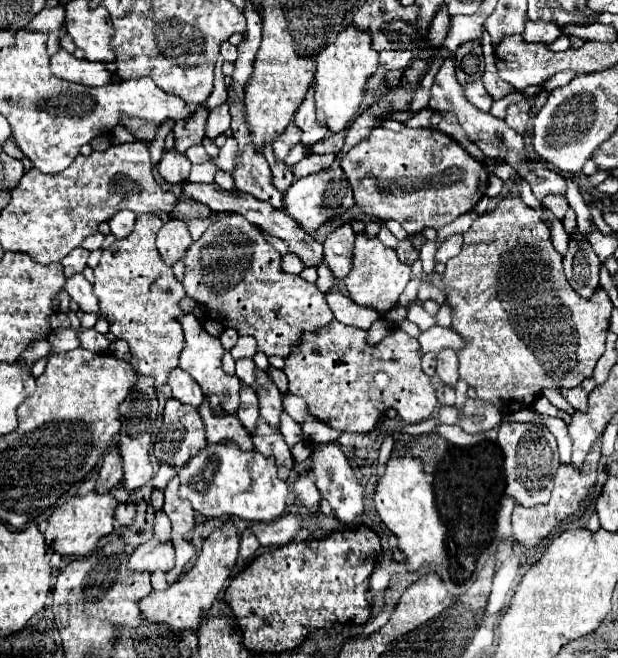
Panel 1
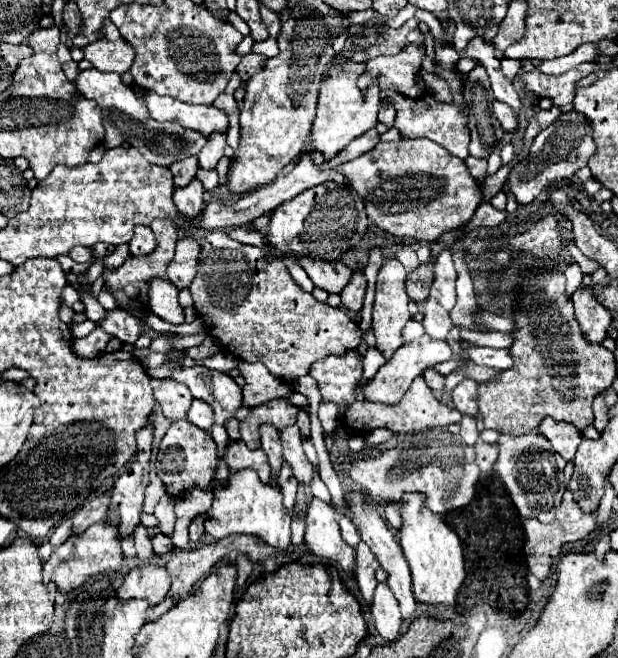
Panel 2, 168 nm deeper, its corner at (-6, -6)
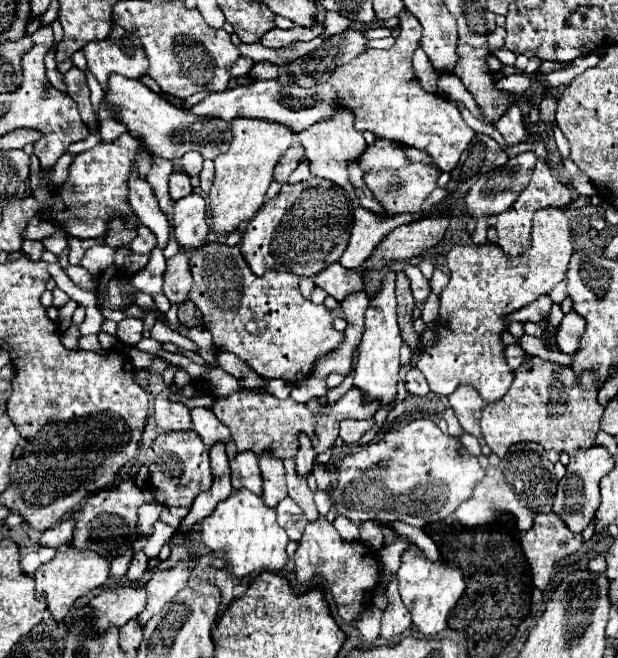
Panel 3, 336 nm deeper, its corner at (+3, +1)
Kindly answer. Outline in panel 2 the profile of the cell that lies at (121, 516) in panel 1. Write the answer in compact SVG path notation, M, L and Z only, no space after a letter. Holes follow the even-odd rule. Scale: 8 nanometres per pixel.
M138 525L138 527L134 529L132 539L134 539L134 545L136 545L138 557L140 557L142 561L148 559L148 557L152 555L152 541L150 541L150 535L148 535L146 527L144 527L144 525Z

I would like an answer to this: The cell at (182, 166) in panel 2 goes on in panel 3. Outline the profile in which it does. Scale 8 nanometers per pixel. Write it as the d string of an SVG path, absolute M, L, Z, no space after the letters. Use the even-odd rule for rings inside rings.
M173 172L173 176L169 178L169 196L171 196L171 202L177 202L177 200L189 196L191 192L193 190L191 190L191 184L189 184L187 174Z

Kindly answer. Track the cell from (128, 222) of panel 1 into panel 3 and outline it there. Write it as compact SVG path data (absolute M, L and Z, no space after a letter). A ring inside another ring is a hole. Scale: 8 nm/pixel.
M139 226L139 234L137 234L137 238L131 242L129 248L131 248L135 254L149 254L149 252L155 248L155 244L157 244L155 234L153 234L151 230L147 230L145 226Z

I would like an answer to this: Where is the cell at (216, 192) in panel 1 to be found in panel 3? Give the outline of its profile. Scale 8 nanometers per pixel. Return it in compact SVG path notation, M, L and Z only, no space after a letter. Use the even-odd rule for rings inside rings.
M339 262L331 264L327 270L323 270L323 274L315 276L315 284L337 302L343 302L347 296L365 290L359 270L347 270Z

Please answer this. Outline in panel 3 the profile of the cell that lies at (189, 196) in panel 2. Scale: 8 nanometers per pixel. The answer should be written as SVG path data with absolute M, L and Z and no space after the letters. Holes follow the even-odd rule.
M189 194L189 198L181 198L175 202L175 214L173 214L173 228L175 228L175 240L183 250L201 250L207 244L207 204L203 196Z

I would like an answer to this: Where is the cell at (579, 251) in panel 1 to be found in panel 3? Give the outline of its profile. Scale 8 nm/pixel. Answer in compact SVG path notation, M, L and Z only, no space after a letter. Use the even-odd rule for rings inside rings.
M573 310L565 314L559 332L557 332L557 350L563 354L573 354L575 346L579 346L579 334L583 334L583 318Z

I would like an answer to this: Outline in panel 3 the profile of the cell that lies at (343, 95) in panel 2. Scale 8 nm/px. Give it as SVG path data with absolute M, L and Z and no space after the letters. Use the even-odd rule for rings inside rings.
M337 110L333 118L329 118L327 122L317 122L315 126L309 126L307 130L299 132L297 138L301 140L301 144L305 148L305 158L309 160L311 174L335 182L337 186L341 186L343 190L347 190L347 194L349 194L351 200L355 200L357 196L355 196L353 184L349 182L347 164L351 160L357 160L361 156L361 152L367 148L367 144L365 144L363 134L355 130L351 112L349 110Z

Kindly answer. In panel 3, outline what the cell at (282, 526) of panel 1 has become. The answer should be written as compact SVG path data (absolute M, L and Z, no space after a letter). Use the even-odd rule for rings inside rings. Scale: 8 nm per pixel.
M181 560L177 562L175 568L161 572L161 570L153 570L149 584L145 586L147 590L147 606L145 610L135 618L135 622L143 628L147 624L147 620L151 616L155 616L157 612L161 612L161 608L165 604L169 604L173 600L173 596L183 590L187 586L189 574L195 568L197 560Z

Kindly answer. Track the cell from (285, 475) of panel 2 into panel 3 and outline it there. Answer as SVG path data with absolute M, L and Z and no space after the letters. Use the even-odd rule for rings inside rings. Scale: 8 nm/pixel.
M285 498L283 502L279 502L277 520L279 520L279 524L283 526L283 530L289 534L289 538L293 542L301 540L303 530L307 526L307 518L303 518L303 512L299 510L299 506L291 498Z

